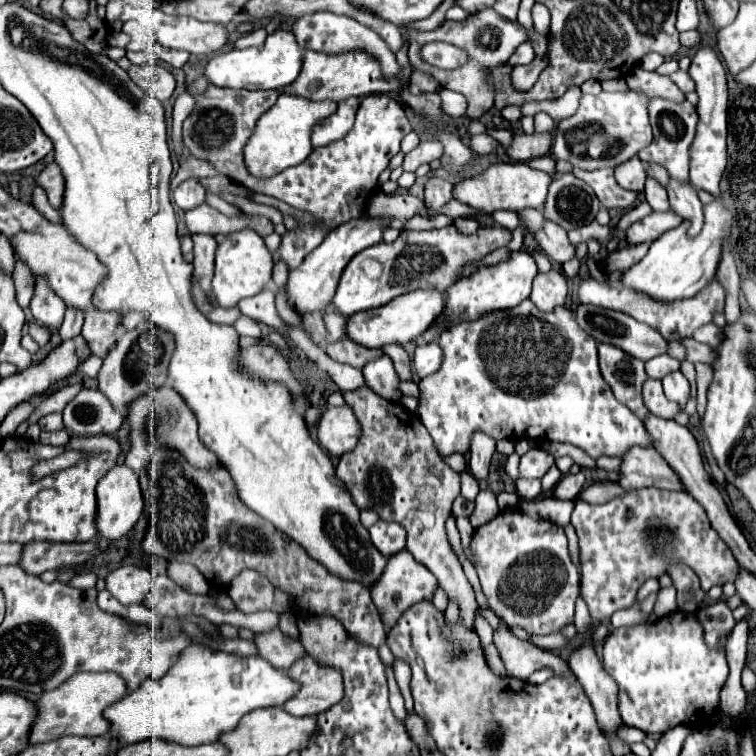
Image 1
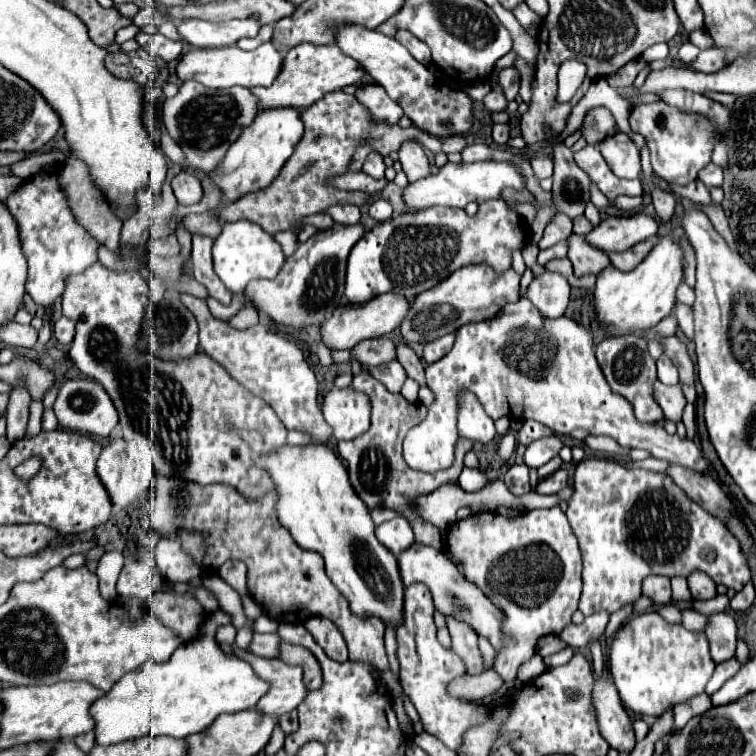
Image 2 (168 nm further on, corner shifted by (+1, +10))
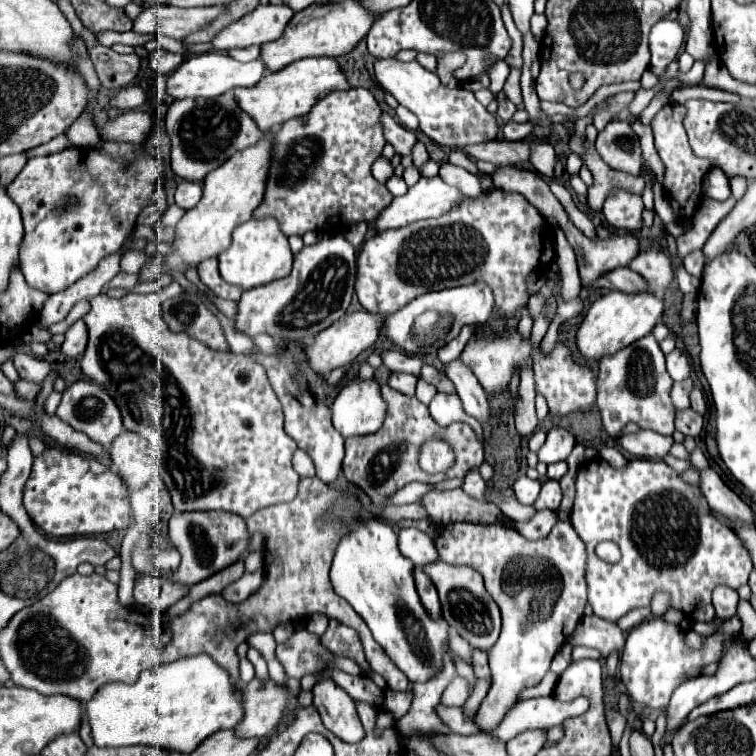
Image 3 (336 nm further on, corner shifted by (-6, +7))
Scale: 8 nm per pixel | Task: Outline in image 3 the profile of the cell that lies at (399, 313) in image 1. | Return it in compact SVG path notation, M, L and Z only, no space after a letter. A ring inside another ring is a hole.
M357 311L357 313L347 313L343 315L343 319L339 319L337 323L333 323L331 327L327 327L325 331L321 331L315 337L315 343L311 347L305 347L307 353L307 361L309 365L317 371L327 375L331 369L335 367L345 367L349 365L359 353L367 351L377 339L379 339L379 331L383 329L383 317L369 313L369 311Z

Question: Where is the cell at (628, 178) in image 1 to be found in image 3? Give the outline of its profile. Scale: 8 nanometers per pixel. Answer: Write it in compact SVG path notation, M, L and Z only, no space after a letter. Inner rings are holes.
M625 121L607 123L607 127L597 135L595 149L611 169L625 171L633 177L641 173L639 137L633 133L629 123Z

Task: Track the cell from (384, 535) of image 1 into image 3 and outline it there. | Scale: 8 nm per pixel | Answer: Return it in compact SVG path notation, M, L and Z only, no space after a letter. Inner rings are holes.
M401 529L399 531L399 551L415 565L423 567L437 559L437 549L433 539L419 529Z

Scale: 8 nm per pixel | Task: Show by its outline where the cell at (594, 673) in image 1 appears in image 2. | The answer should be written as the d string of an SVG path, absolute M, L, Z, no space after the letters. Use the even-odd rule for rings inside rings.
M596 680L594 684L594 706L598 714L600 732L606 742L618 752L632 752L636 744L636 736L632 730L632 720L624 710L618 690L608 680Z

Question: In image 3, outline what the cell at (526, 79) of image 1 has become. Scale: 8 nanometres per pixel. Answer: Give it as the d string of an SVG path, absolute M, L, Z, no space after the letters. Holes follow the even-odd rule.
M503 91L497 93L497 103L499 103L497 115L499 115L499 119L503 119L503 123L507 123L513 117L513 113L515 113L515 105L507 99L507 95Z

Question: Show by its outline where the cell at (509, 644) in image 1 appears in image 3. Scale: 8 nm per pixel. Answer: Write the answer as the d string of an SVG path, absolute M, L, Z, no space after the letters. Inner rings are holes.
M445 561L429 563L423 567L423 571L437 587L439 601L443 607L443 619L449 623L451 631L461 635L471 647L489 651L499 637L501 613L499 613L499 607L495 607L493 599L487 595L483 587L483 577L479 575L479 571L465 565L449 565Z

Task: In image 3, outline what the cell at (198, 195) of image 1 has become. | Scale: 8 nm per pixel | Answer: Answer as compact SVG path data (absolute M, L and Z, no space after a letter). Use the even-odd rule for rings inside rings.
M181 181L177 185L177 193L175 193L175 203L181 209L193 209L199 199L201 199L203 191L201 191L201 183L197 181Z

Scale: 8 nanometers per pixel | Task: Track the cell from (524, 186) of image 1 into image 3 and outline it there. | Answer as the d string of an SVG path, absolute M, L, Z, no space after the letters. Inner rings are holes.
M421 177L409 191L401 197L395 197L377 217L377 229L405 227L419 219L439 217L461 203L465 195L461 189L445 183L437 177Z

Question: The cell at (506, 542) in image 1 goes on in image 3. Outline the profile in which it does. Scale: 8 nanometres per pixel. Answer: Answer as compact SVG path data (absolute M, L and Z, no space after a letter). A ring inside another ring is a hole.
M569 521L555 523L551 533L537 541L525 539L509 525L451 523L441 529L441 535L435 541L435 547L439 551L439 559L451 565L475 567L485 579L487 593L493 597L493 601L501 609L503 629L495 647L489 651L489 667L493 673L493 683L475 715L481 729L487 731L487 727L495 727L495 723L499 723L499 719L503 717L503 711L507 711L507 707L511 707L517 701L517 693L521 689L533 687L543 679L543 675L549 671L549 665L557 649L565 643L565 639L581 621L583 609L587 605L587 581L585 581L587 551L585 551L585 545L581 543L581 537L575 533Z

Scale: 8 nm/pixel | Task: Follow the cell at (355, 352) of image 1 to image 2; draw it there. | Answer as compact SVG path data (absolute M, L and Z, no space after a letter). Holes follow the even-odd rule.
M386 336L364 340L356 344L352 352L354 352L354 358L364 366L380 366L380 364L388 364L396 360L396 344Z

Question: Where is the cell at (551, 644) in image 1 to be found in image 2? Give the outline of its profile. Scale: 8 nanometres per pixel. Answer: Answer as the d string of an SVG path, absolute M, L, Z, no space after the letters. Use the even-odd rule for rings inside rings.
M604 610L596 612L592 616L586 616L582 624L568 624L560 632L560 638L572 648L586 648L594 640L602 638L602 634L606 630L606 624L608 624L608 618L610 618L610 614L604 612Z

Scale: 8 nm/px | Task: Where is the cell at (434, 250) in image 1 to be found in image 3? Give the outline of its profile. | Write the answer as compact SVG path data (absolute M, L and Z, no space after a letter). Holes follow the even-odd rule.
M497 189L491 193L483 193L479 199L467 197L459 207L447 211L439 219L415 221L401 229L379 231L371 239L367 239L357 257L355 293L359 297L359 303L367 311L393 315L395 311L399 311L401 307L405 307L409 301L413 301L423 293L485 281L493 289L495 307L503 311L503 315L511 315L513 311L523 307L523 303L527 303L529 299L525 291L525 279L529 271L533 269L543 271L551 265L553 259L555 259L553 235L549 233L547 221L521 195L511 195Z

